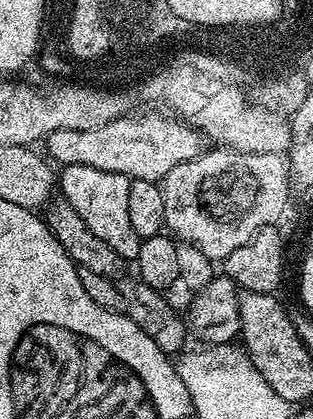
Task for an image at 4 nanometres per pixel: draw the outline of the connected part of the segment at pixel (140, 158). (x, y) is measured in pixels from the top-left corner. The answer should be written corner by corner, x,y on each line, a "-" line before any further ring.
124,116
95,130
51,131
43,141
44,147
49,148
48,156
58,166
99,167
99,171
115,171
115,175
123,175
134,181
147,179
158,183
164,182
171,167
190,161
193,157
200,157
203,152
201,143
202,134
183,122
164,120
161,117
127,119

